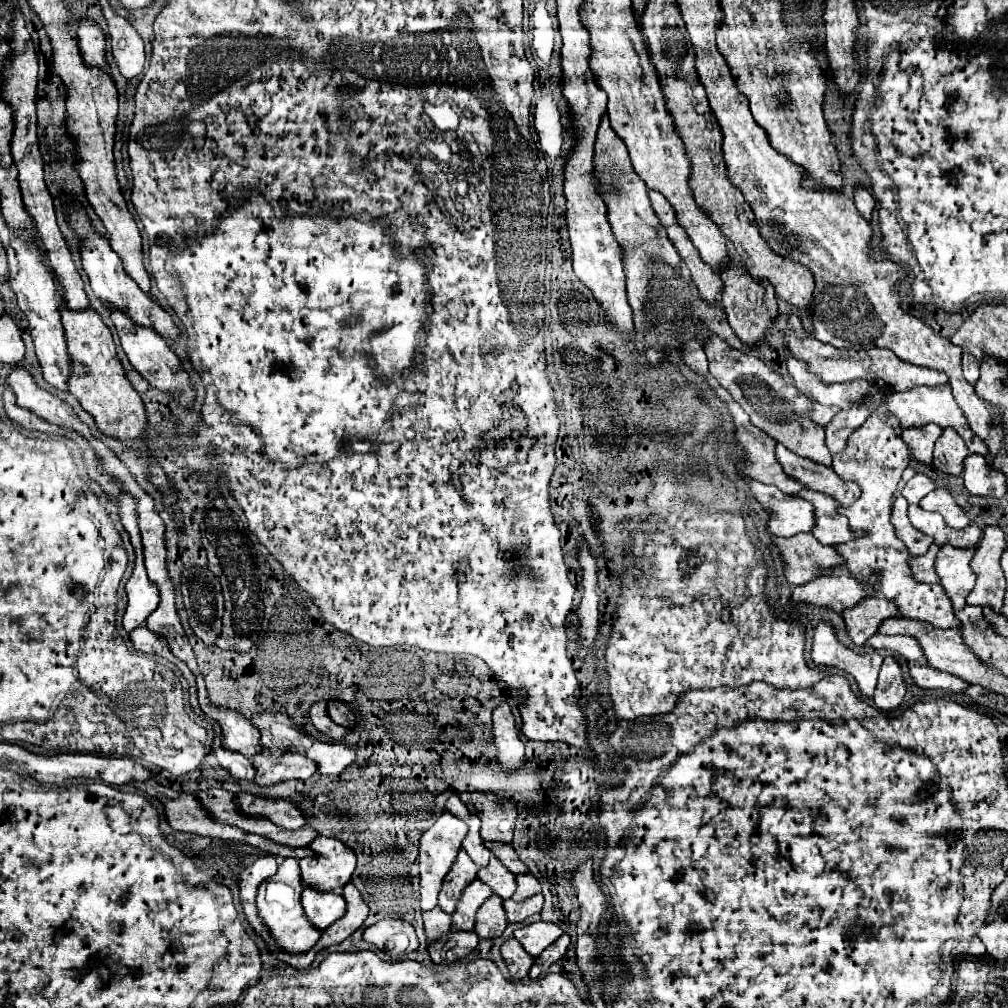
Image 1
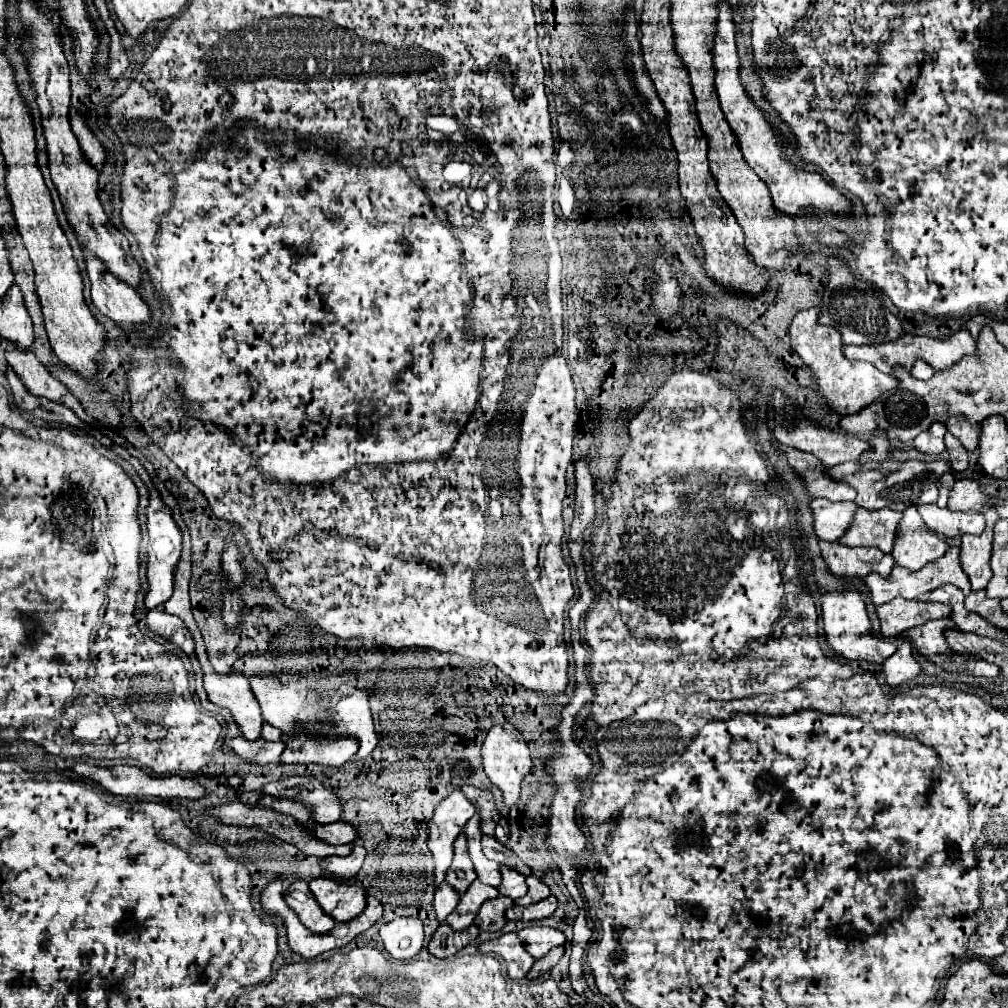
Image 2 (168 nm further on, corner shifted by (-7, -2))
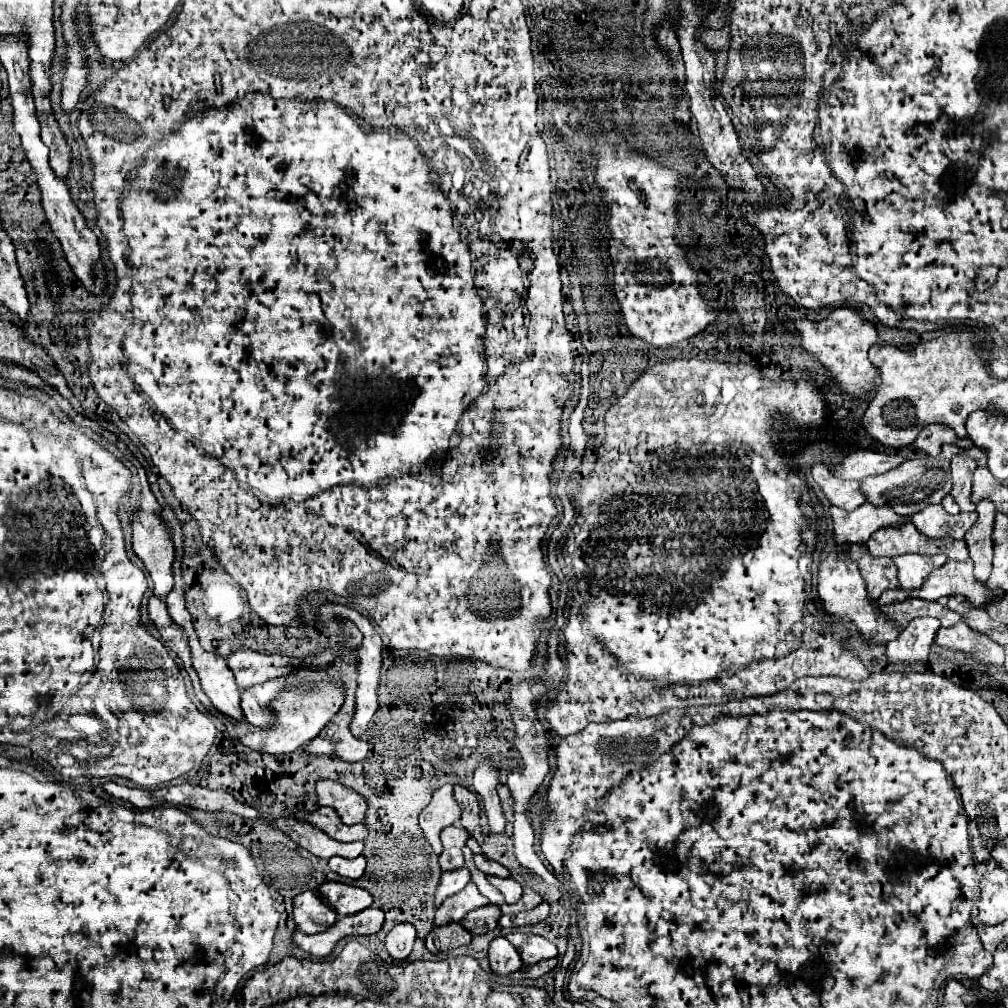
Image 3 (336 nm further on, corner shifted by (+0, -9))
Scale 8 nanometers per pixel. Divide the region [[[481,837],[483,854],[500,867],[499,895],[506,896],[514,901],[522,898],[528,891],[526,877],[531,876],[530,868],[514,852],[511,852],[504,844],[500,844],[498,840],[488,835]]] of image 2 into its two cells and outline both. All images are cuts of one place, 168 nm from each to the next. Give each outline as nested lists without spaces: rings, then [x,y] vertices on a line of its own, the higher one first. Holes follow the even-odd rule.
[[[482,835],[481,837],[481,847],[486,858],[496,862],[498,865],[515,868],[516,871],[525,877],[531,876],[530,868],[514,852],[511,852],[510,849],[504,846],[504,844],[500,844],[498,840],[488,835]]]
[[[499,865],[501,873],[501,884],[499,885],[499,895],[506,896],[514,901],[522,898],[527,891],[526,877],[515,868],[506,865]]]

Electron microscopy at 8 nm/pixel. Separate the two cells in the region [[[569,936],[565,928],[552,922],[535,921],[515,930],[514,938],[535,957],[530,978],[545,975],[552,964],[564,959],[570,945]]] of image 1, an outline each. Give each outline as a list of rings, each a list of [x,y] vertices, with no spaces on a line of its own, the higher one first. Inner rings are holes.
[[[535,921],[515,930],[514,938],[527,950],[527,953],[537,958],[545,948],[549,947],[549,944],[554,944],[555,940],[565,932],[565,928],[561,925]]]
[[[566,931],[559,936],[559,939],[555,940],[554,944],[549,944],[548,948],[545,948],[537,958],[535,958],[533,967],[529,971],[529,977],[532,979],[537,979],[542,975],[548,973],[549,967],[556,962],[564,959],[566,955],[567,948],[570,945],[569,932]]]

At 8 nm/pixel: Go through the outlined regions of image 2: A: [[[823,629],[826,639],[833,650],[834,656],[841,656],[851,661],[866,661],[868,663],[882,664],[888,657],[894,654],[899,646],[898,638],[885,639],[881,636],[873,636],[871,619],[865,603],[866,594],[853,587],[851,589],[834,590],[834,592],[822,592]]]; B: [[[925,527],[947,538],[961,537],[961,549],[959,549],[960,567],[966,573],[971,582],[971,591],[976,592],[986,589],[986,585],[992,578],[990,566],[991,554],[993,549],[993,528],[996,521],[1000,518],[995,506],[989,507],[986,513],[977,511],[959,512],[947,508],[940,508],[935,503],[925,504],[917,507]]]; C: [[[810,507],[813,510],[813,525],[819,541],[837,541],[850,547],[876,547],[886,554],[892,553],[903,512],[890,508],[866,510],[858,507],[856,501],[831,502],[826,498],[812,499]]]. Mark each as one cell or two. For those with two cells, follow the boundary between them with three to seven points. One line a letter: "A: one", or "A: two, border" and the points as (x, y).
A: one
B: two, border (985, 513), (982, 532), (978, 534), (965, 533), (961, 537)
C: two, border (859, 507), (853, 515), (849, 528), (837, 541)

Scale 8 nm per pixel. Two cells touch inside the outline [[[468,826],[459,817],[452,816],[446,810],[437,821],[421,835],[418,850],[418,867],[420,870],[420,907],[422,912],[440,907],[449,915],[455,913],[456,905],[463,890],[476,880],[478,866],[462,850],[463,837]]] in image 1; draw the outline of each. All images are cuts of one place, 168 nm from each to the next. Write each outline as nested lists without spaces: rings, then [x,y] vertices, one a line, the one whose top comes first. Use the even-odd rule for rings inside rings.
[[[446,810],[437,821],[421,835],[418,850],[418,867],[420,870],[420,907],[422,912],[428,912],[438,907],[438,896],[442,888],[445,875],[449,873],[451,865],[462,849],[463,837],[468,832],[468,826],[459,817],[452,816]]]
[[[460,849],[455,863],[451,865],[449,873],[445,875],[442,888],[438,896],[438,907],[449,915],[455,913],[456,905],[463,890],[476,880],[478,866],[473,863],[465,850]]]

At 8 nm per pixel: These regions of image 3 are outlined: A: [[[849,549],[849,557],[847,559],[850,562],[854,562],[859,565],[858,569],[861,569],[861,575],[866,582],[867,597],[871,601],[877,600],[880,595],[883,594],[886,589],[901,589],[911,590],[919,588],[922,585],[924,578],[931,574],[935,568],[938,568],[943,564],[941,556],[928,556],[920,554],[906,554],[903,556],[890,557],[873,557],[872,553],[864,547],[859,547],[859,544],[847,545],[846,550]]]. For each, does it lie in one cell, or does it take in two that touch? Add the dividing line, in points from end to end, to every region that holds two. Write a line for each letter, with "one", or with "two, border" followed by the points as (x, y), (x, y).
A: two, border (893, 558), (892, 561), (895, 565), (897, 584), (899, 586)

